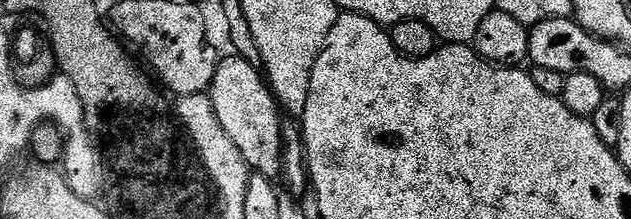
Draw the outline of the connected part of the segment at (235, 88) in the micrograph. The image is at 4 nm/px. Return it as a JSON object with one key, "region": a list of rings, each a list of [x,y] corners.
{"region":[[[236,55],[231,59],[219,62],[214,80],[210,82],[208,94],[212,109],[224,129],[224,133],[228,133],[232,145],[236,145],[236,149],[240,149],[240,157],[244,157],[246,166],[250,168],[251,172],[277,180],[282,173],[282,124],[284,119],[283,116],[278,116],[280,103],[275,98],[270,84],[264,78],[263,72],[242,59],[241,56]]]}

